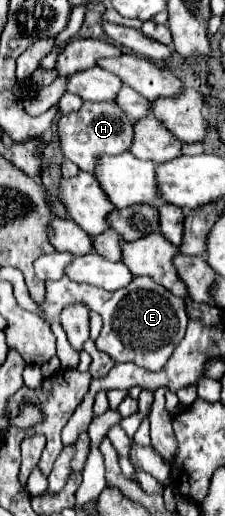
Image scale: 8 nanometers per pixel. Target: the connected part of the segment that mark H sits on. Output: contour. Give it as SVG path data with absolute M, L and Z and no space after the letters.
M84 102L78 112L60 118L58 134L64 156L78 164L80 170L94 172L98 158L130 150L130 142L134 140L134 120L130 120L128 114L122 114L122 108L118 108L116 102Z

